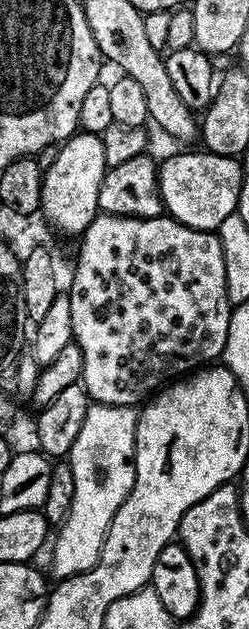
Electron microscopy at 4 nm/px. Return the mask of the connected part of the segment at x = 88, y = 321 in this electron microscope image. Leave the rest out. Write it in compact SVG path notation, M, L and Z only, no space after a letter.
M100 213L83 231L81 242L83 242L83 263L76 265L75 276L71 279L69 313L71 314L71 338L81 349L81 357L83 358L83 378L81 382L87 390L87 396L92 401L108 403L114 407L142 404L148 396L158 392L164 385L194 372L222 356L227 344L233 304L227 300L225 253L221 253L221 241L216 232L198 231L189 225L177 222L176 219L172 219L166 214L158 215L152 219L138 219L137 217Z

